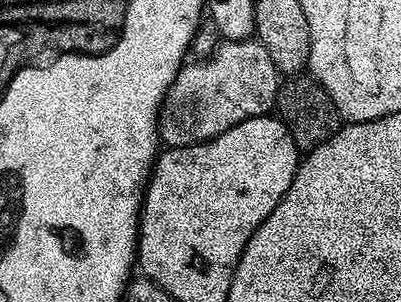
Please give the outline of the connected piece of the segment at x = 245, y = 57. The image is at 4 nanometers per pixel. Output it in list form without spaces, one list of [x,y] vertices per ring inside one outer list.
[[[256,38],[218,42],[217,47],[206,59],[186,62],[175,77],[175,81],[169,86],[169,92],[161,102],[161,111],[157,114],[157,133],[160,142],[166,148],[186,147],[192,143],[202,143],[219,137],[219,133],[227,133],[227,129],[239,125],[239,121],[247,121],[251,117],[266,114],[276,104],[278,86],[278,69],[271,61],[268,49]]]

